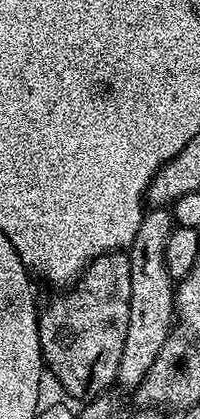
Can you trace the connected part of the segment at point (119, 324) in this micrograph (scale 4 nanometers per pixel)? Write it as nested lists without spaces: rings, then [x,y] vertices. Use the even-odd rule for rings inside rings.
[[[117,252],[114,254],[103,254],[98,256],[84,269],[83,274],[76,279],[71,288],[65,289],[48,307],[39,311],[38,317],[40,323],[38,324],[38,336],[40,337],[40,351],[44,357],[44,364],[47,373],[53,374],[54,377],[60,381],[60,386],[72,398],[80,398],[81,403],[90,402],[94,398],[99,398],[105,393],[104,390],[109,385],[110,387],[115,383],[116,373],[118,372],[118,360],[122,358],[122,343],[126,340],[126,324],[130,324],[130,260],[127,253]]]

